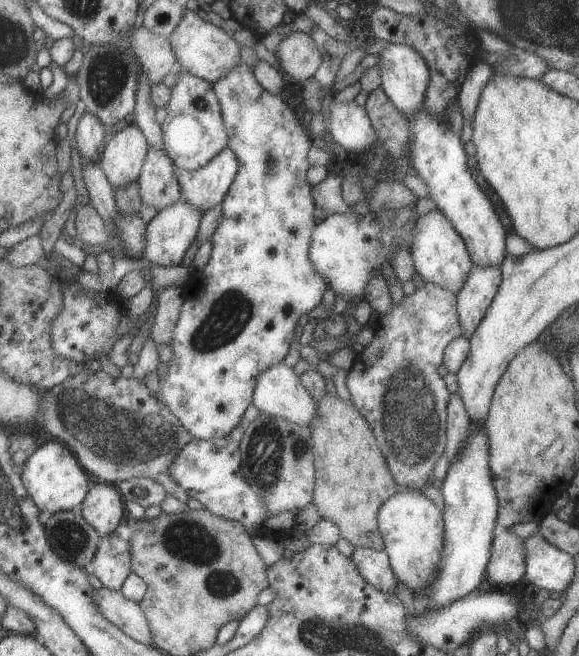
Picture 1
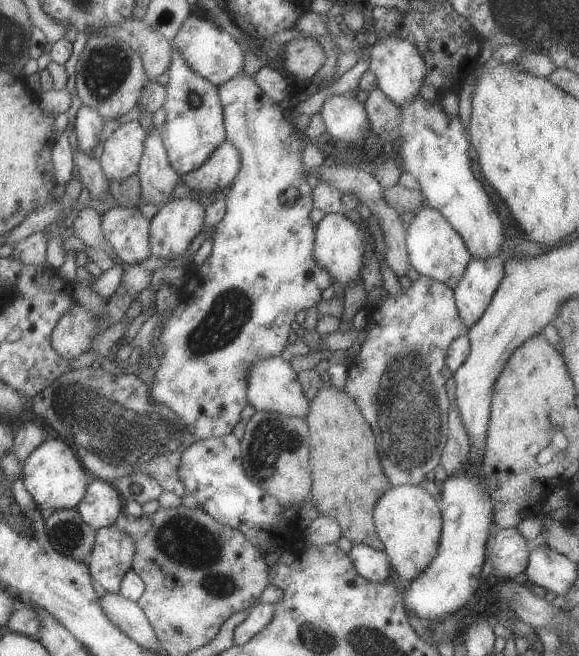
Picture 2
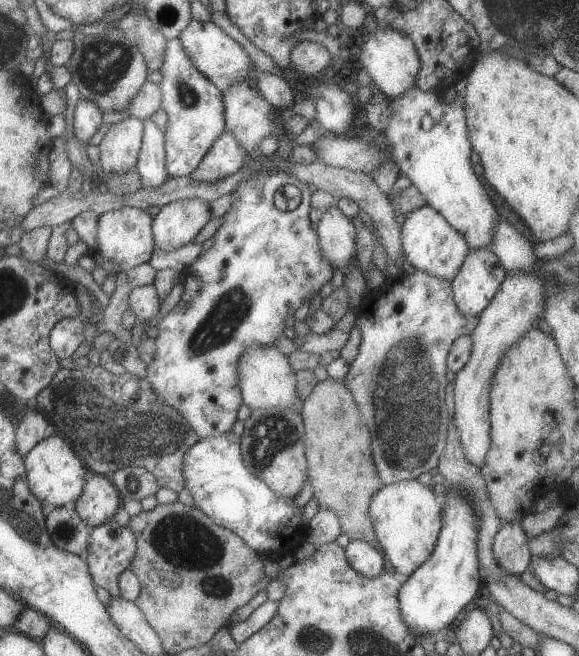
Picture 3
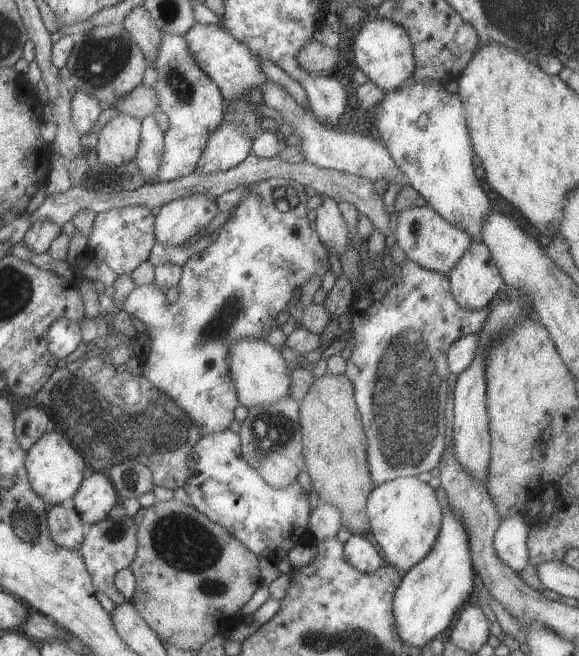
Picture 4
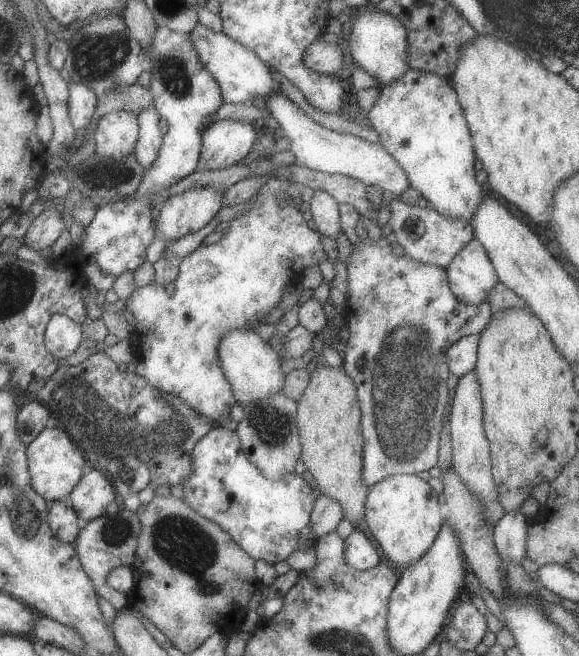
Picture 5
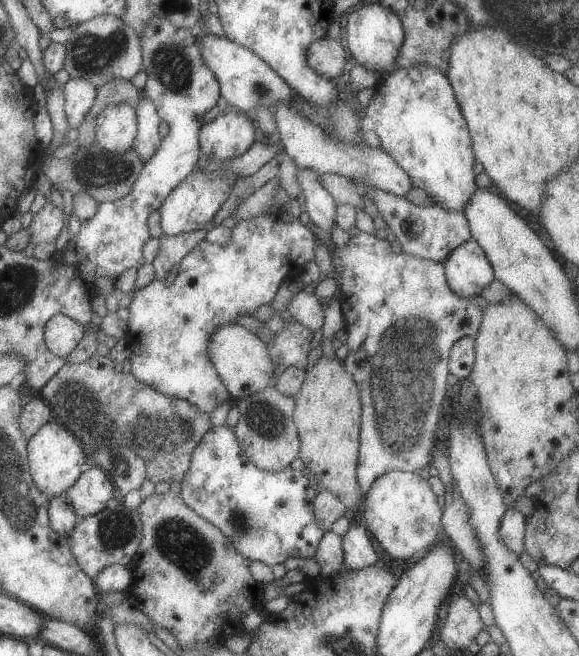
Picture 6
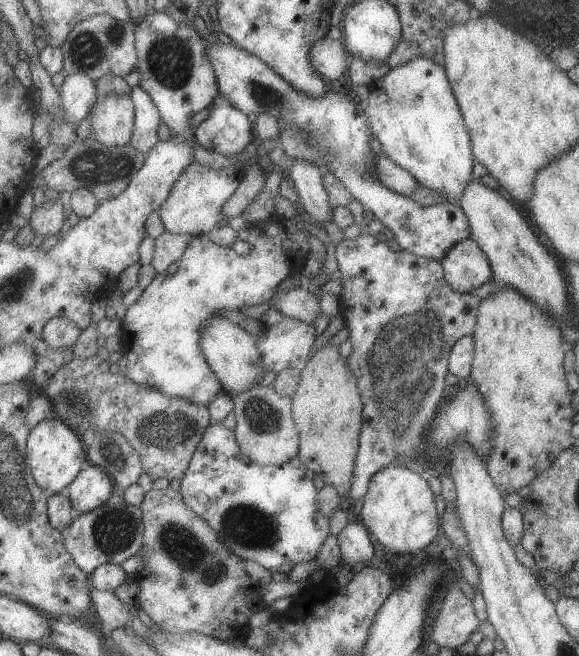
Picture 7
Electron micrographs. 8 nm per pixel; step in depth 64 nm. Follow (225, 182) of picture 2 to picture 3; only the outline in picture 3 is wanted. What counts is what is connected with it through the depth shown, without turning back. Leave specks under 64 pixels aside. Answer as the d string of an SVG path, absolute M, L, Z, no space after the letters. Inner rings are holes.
M221 132L217 140L213 140L211 148L201 158L197 170L193 170L193 178L199 182L215 182L223 176L237 172L245 164L245 148L229 134Z

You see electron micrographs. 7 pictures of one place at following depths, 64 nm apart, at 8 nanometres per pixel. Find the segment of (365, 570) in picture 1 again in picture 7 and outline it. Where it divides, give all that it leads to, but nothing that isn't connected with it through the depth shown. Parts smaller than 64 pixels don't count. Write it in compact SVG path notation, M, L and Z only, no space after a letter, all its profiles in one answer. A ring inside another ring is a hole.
M347 524L337 538L343 564L349 564L353 570L371 564L373 546L369 542L369 530L363 524Z

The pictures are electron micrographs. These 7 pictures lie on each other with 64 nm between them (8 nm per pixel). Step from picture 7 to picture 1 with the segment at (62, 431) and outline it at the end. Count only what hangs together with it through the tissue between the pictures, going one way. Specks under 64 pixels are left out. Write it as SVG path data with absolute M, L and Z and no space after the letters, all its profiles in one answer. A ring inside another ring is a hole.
M49 440L43 446L39 446L25 460L21 468L23 468L21 482L25 486L25 492L29 494L29 498L33 500L39 512L55 514L55 512L67 512L67 510L79 508L89 492L89 480L85 476L85 470L77 464L69 448L65 448L65 444L57 440Z

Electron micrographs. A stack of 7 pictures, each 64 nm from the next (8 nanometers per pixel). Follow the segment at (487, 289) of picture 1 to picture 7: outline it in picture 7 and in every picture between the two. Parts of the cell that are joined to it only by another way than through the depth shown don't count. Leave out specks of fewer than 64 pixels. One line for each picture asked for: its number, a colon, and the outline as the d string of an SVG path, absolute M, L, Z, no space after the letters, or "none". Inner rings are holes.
2: M501 256L469 258L461 278L453 286L455 308L467 328L481 318L497 286L501 284L505 274L503 264L505 260Z
3: M489 248L469 250L451 280L457 310L465 316L481 314L499 292L505 278L507 274Z
4: M471 242L447 274L453 300L465 310L479 310L505 290L505 284L481 242Z
5: M469 240L447 264L445 276L451 294L465 304L477 306L485 302L487 292L499 282L487 258L487 252L477 240Z
6: M473 238L455 248L443 266L451 292L465 300L477 298L481 290L495 278L485 252Z
7: M471 238L455 244L443 256L441 266L445 282L461 294L469 294L471 290L493 280L493 270L487 256Z

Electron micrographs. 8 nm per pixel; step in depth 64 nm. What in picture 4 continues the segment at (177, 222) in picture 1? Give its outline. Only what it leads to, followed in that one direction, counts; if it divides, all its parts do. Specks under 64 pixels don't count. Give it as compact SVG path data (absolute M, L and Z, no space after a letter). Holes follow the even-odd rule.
M191 194L163 204L155 216L155 242L169 246L181 246L193 234L201 232L215 216L217 204L211 196Z

